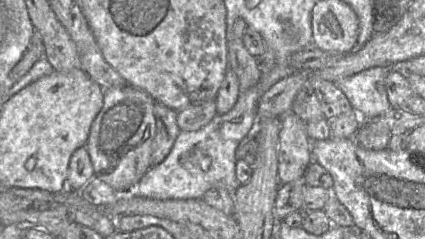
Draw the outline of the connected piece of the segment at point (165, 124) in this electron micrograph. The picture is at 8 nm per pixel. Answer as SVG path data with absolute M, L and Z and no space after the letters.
M155 101L154 103L153 113L156 131L151 154L151 167L158 165L164 160L180 133L176 121L177 112L159 102Z

